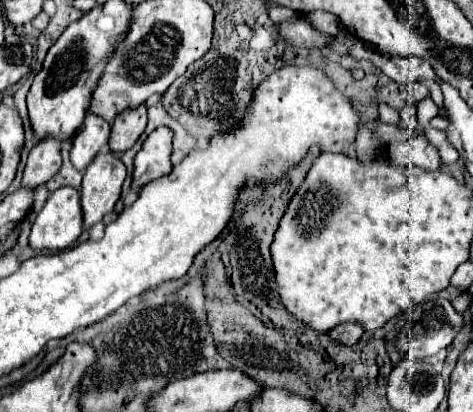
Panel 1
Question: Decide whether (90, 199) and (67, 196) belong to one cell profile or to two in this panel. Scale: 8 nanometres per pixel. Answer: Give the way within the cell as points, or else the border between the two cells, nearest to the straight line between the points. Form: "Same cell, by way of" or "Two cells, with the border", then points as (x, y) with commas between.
Two cells, with the border (80, 190), (85, 229)

